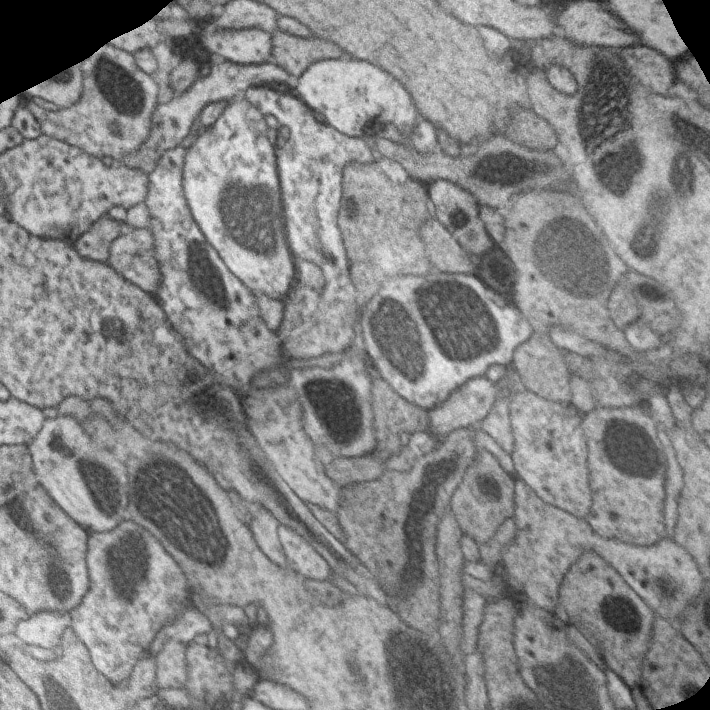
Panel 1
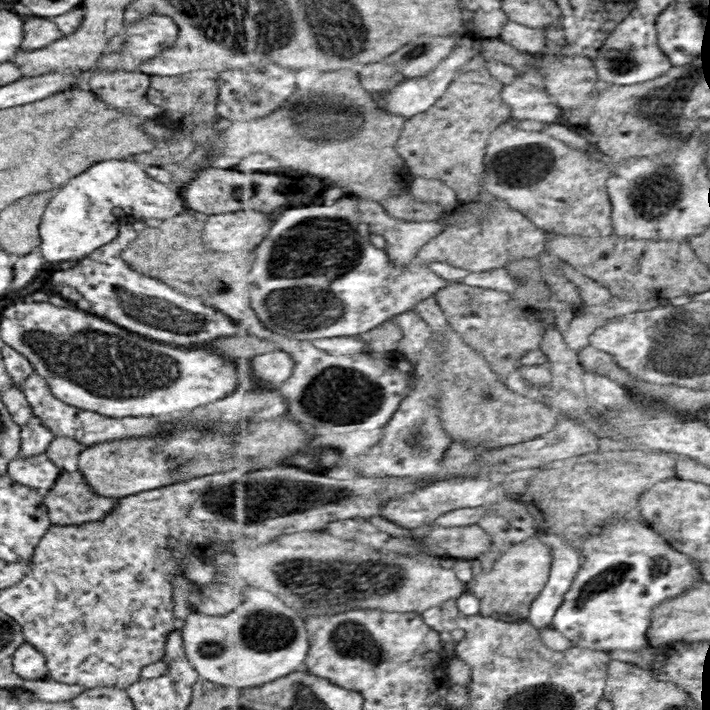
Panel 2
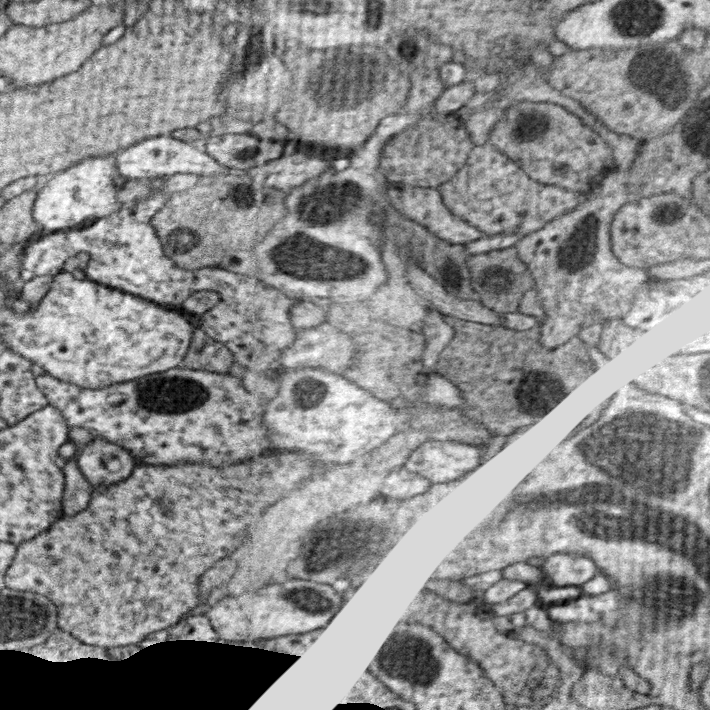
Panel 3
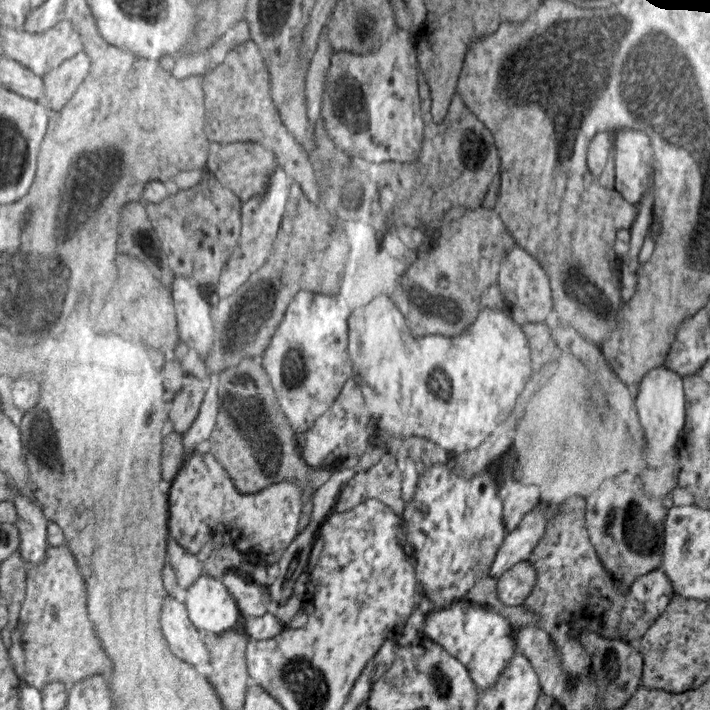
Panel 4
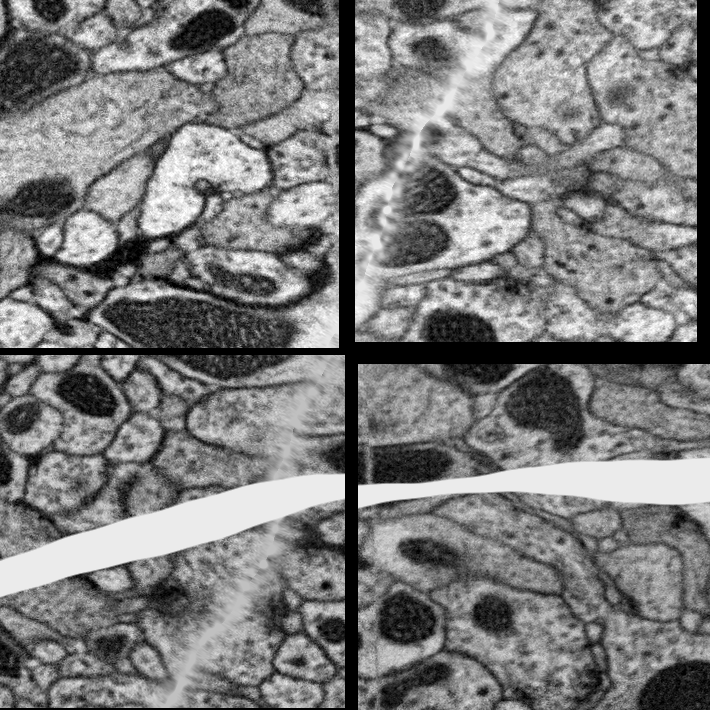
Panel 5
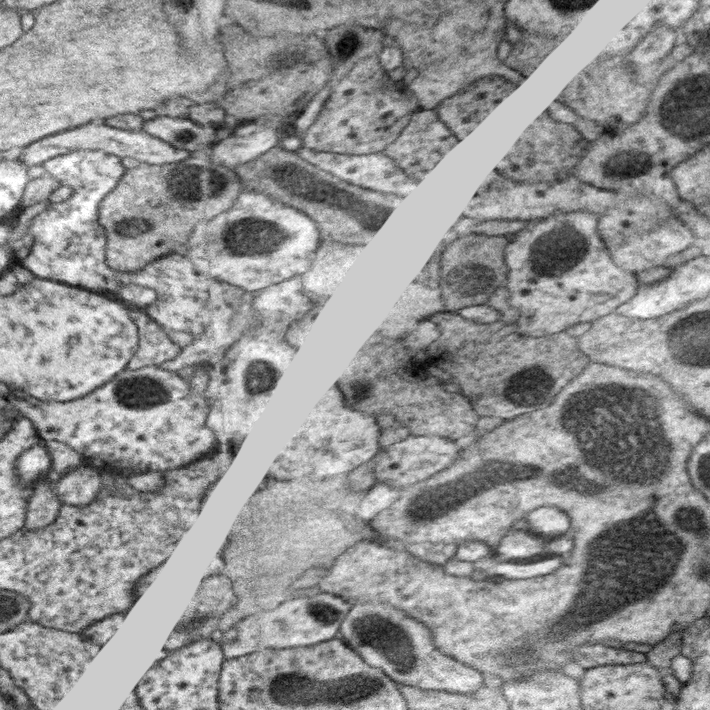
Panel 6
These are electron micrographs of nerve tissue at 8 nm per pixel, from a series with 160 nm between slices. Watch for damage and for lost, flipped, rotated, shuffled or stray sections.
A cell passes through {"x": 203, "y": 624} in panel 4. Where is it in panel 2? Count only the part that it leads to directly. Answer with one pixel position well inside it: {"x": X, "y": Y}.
{"x": 79, "y": 220}

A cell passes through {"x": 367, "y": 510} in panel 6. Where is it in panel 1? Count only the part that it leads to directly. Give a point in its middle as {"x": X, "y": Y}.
{"x": 264, "y": 527}

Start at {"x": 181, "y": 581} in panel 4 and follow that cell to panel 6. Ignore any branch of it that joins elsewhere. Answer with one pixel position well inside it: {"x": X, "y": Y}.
{"x": 132, "y": 144}

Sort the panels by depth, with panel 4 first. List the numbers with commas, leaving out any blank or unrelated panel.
4, 6, 3, 1, 2, 5

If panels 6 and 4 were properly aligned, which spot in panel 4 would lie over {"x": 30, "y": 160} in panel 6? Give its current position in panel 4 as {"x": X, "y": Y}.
{"x": 184, "y": 551}

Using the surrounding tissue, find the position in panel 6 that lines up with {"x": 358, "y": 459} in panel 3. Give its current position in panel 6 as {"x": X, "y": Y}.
{"x": 353, "y": 460}

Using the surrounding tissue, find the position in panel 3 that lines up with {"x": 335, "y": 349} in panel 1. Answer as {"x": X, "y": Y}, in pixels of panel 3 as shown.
{"x": 293, "y": 321}

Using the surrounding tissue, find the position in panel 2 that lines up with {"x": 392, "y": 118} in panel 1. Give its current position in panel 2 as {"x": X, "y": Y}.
{"x": 112, "y": 197}

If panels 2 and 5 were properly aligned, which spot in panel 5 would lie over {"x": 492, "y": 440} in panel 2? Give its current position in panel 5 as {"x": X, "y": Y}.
{"x": 618, "y": 396}

